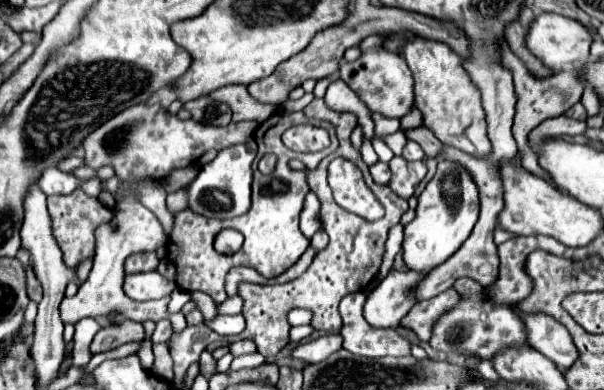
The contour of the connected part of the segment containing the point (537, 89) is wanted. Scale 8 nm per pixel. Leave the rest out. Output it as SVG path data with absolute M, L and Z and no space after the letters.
M506 42L502 44L502 66L506 66L508 70L512 70L512 74L514 74L514 90L516 90L518 104L516 104L516 116L514 116L514 128L512 128L512 132L514 132L516 144L518 144L518 152L520 152L520 156L522 156L520 164L522 164L524 168L528 168L532 174L536 172L536 174L540 174L546 182L552 184L552 180L548 178L548 174L544 174L544 170L540 168L536 156L528 152L528 132L530 132L532 128L536 128L538 124L542 124L544 120L548 120L548 118L562 116L562 114L568 112L576 102L580 102L584 84L582 84L582 80L578 78L576 68L564 70L564 72L560 72L560 74L554 74L552 78L546 78L546 80L532 78L532 76L526 72L524 64L508 50L508 44L506 44Z

